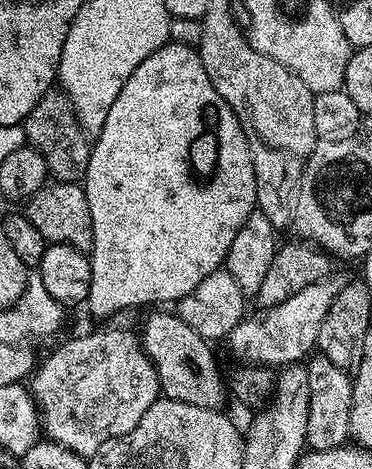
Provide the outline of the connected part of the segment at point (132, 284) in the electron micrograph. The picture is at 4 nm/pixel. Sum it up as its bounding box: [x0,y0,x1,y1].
[82,43,256,317]

